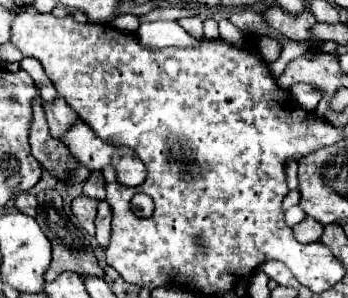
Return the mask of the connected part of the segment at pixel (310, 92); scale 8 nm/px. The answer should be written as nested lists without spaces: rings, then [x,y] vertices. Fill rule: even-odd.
[[[305,82],[295,84],[295,86],[291,88],[291,94],[293,94],[293,98],[295,98],[307,112],[313,112],[313,110],[317,108],[319,100],[321,100],[321,92],[319,92],[315,86],[305,84]]]

